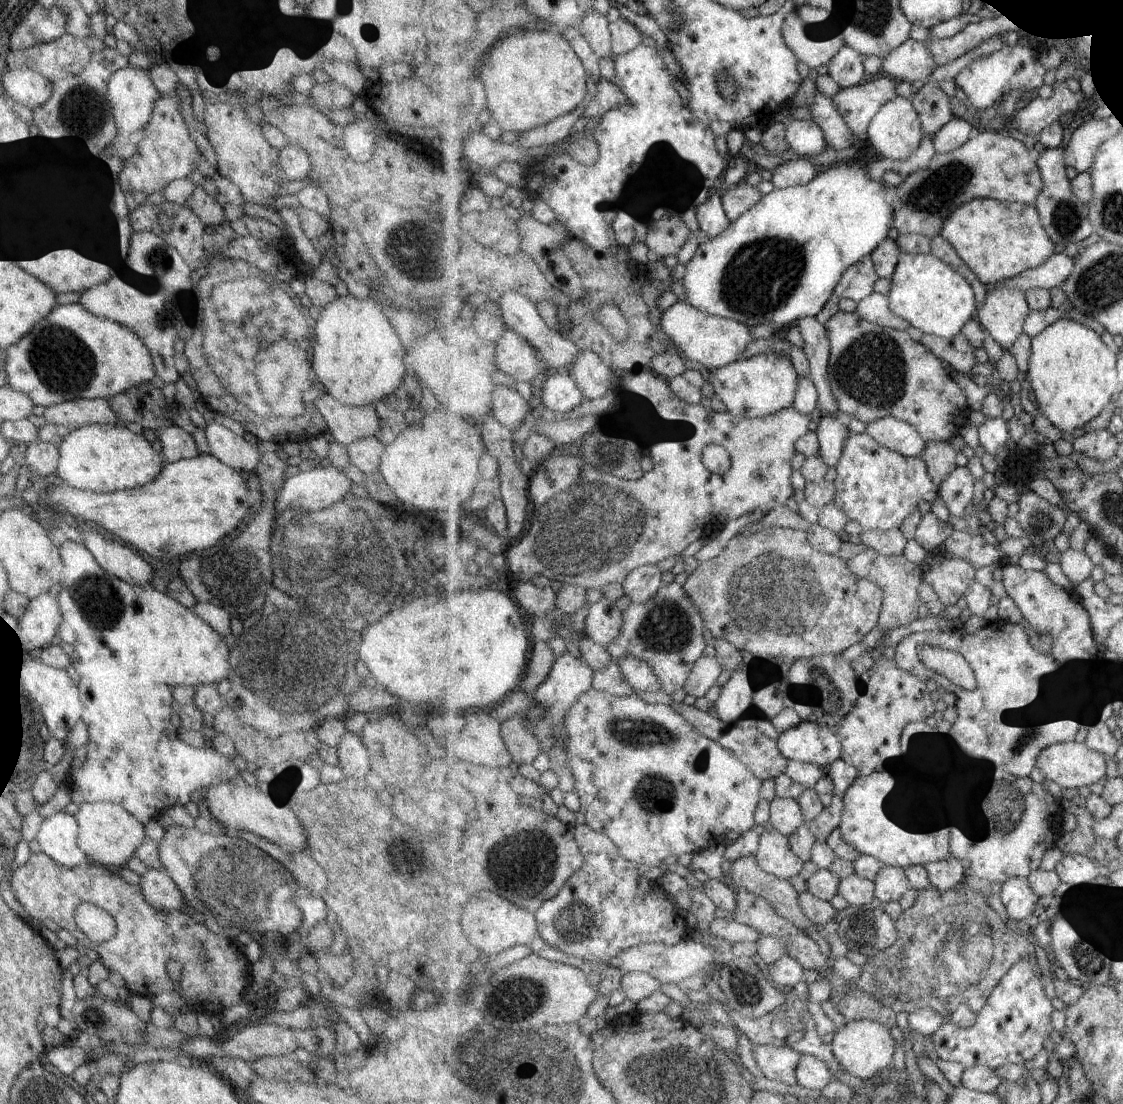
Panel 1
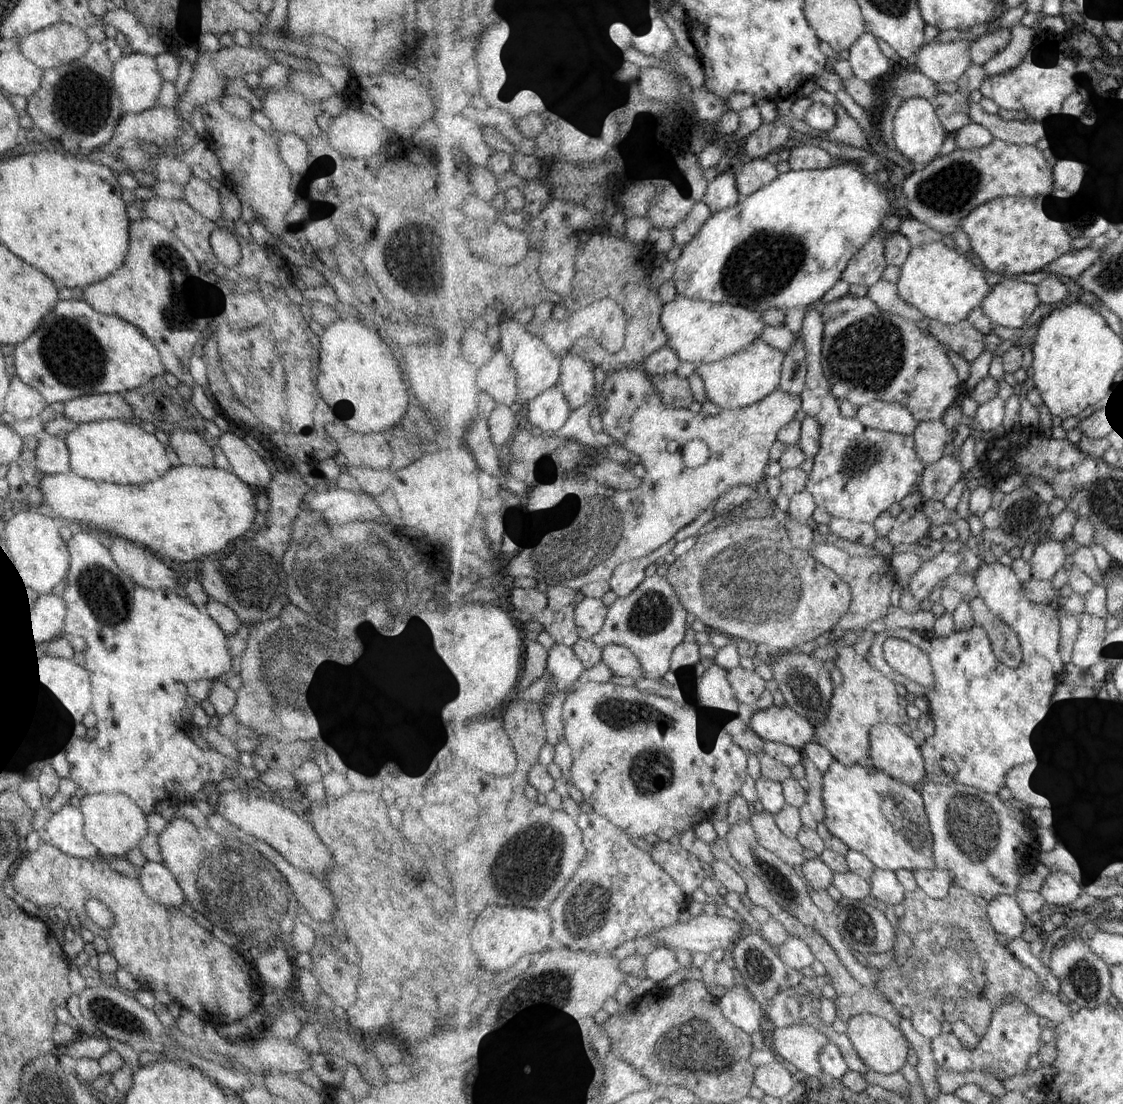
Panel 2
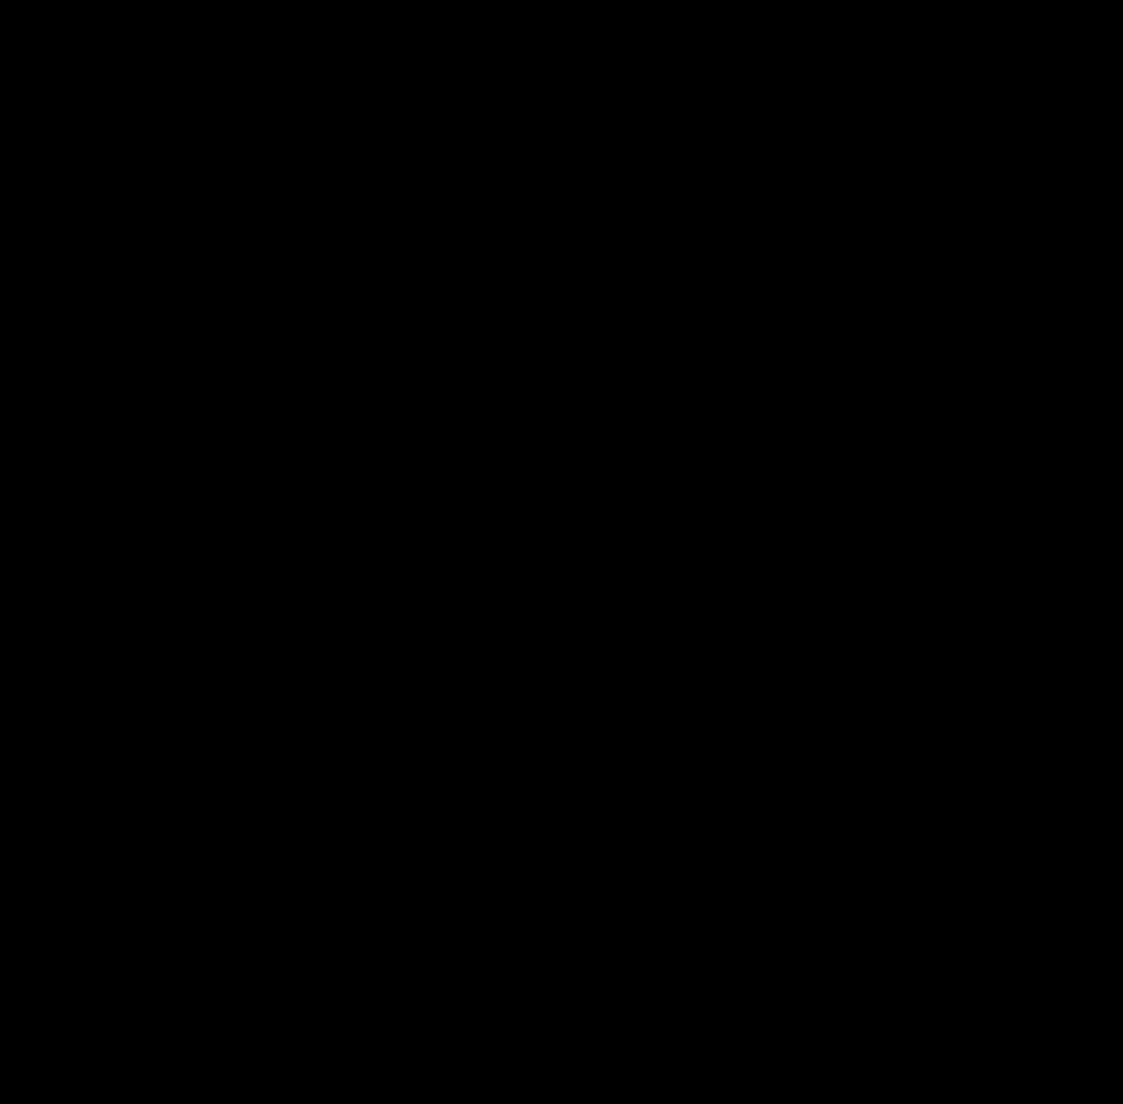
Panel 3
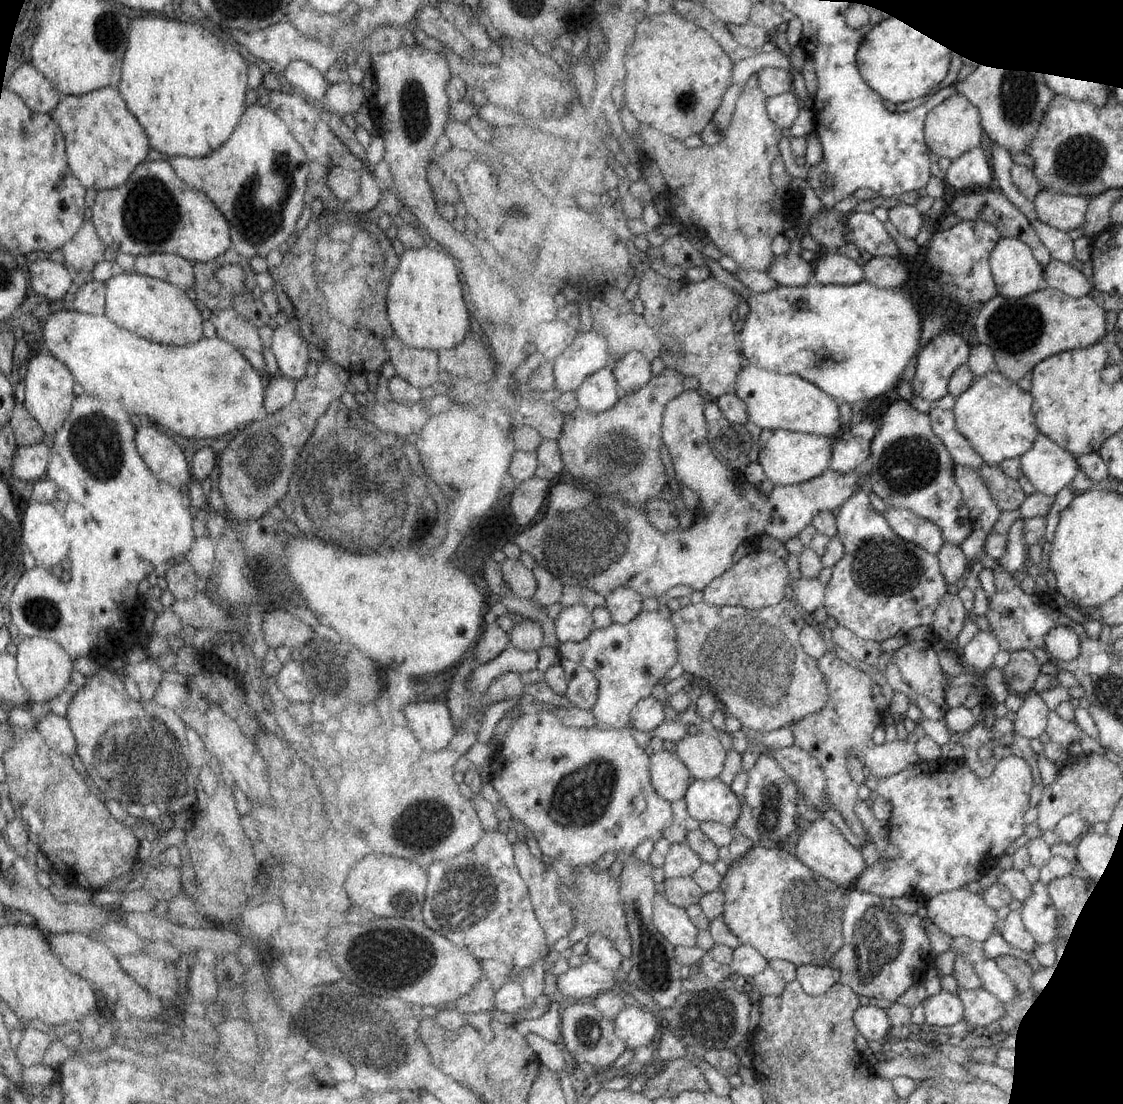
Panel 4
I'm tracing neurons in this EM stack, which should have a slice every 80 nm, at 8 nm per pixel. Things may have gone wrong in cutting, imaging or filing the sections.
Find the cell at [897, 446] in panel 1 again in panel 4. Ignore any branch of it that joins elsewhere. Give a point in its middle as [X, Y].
[912, 530]

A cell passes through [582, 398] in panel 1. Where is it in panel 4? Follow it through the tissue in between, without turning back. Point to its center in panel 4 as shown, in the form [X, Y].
[600, 393]

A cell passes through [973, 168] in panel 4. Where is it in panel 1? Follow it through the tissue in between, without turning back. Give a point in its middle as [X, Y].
[847, 71]

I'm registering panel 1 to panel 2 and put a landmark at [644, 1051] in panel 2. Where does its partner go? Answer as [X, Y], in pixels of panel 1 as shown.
[624, 1073]

